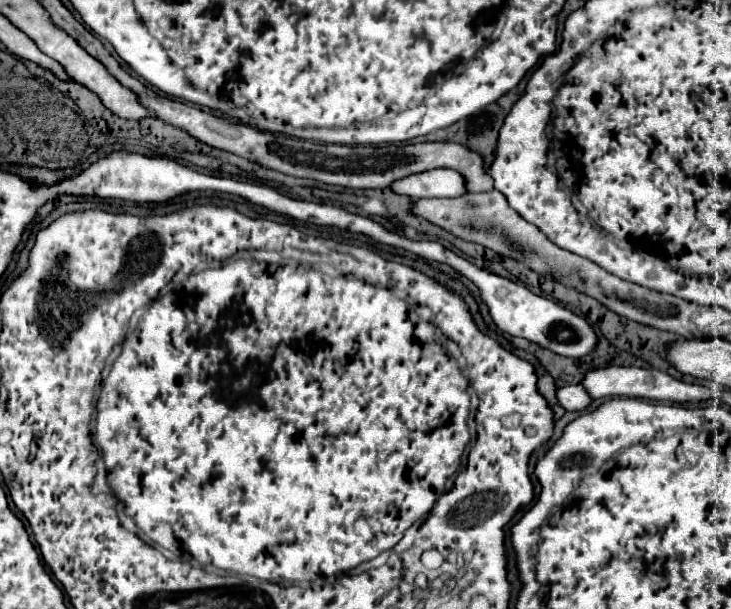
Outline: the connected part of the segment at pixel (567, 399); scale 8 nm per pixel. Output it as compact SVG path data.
M567 385L557 391L557 399L565 411L585 411L593 399L583 385Z

